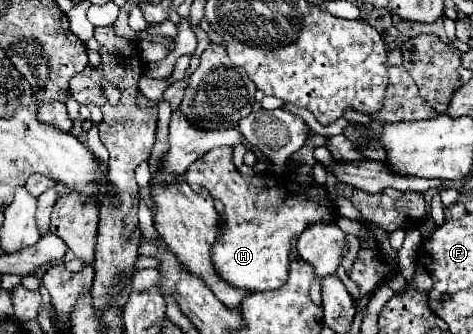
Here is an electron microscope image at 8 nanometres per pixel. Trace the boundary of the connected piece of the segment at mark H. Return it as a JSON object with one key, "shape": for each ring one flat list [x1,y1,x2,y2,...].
{"shape":[[217,147,211,149,209,153,205,153,203,157,199,157,195,163,191,163,191,167,185,173,189,187,199,193,201,189,207,189,211,193,213,199,221,201,225,205,225,221,223,221,223,231,221,237,217,241,217,245,213,247,213,263,215,269,219,271,219,275,239,287,239,289,253,289,253,291,273,291,281,285,285,285,287,277,289,277,289,253,291,253,291,245,293,241,309,227,315,223,335,223,337,221,337,207,335,201,339,197,351,199,353,195,353,185,345,185,343,181,337,181,337,185,333,189,329,189,327,185,321,185,317,181,313,181,309,187,303,187,295,181,289,179,287,185,283,185,281,189,281,179,277,175,251,175,245,177,237,171,235,163,233,163,233,149,231,147]]}

